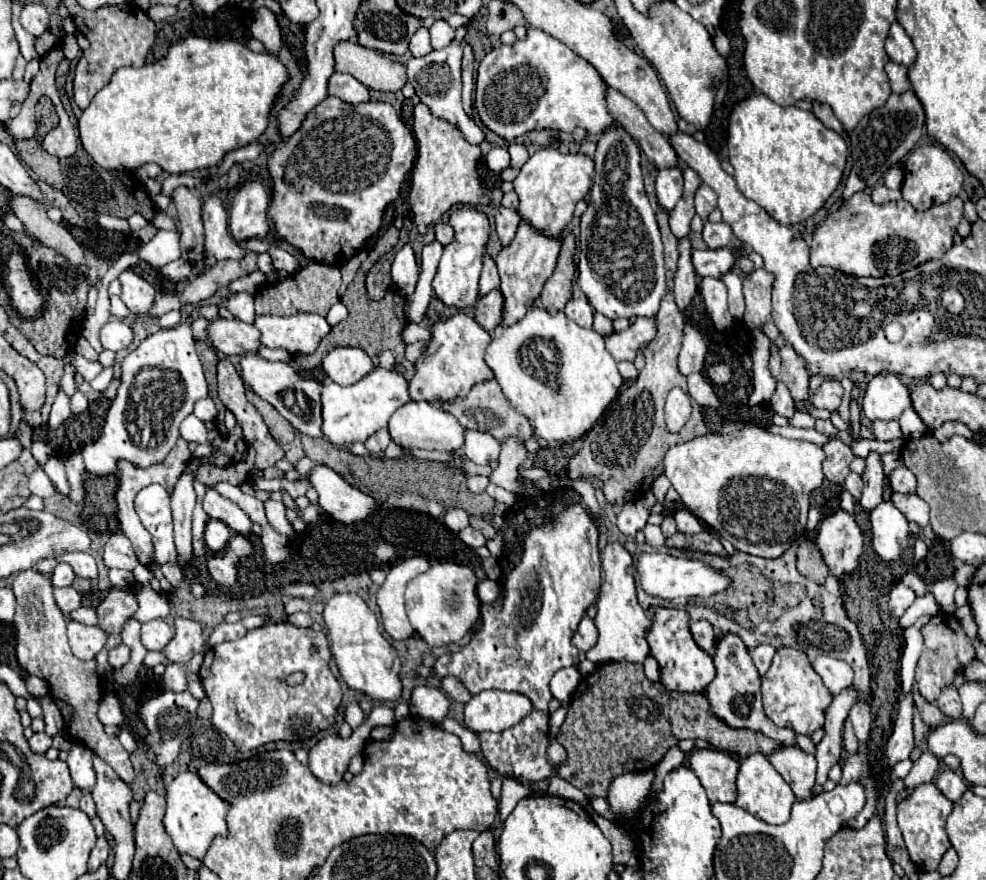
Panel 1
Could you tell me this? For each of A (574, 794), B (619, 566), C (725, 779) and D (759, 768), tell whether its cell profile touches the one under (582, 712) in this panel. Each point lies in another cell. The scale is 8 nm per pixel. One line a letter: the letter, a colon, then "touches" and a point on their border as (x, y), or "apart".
A: touches (573, 785)
B: touches (620, 661)
C: touches (726, 752)
D: touches (752, 754)

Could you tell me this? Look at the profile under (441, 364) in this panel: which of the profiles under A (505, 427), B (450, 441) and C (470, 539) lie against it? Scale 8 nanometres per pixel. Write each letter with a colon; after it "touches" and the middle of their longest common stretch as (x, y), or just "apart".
A: touches (469, 392)
B: touches (425, 400)
C: apart

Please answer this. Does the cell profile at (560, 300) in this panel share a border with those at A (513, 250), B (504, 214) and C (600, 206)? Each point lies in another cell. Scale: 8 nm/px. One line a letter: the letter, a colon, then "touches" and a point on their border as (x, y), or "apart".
A: touches (555, 267)
B: apart
C: touches (574, 276)

